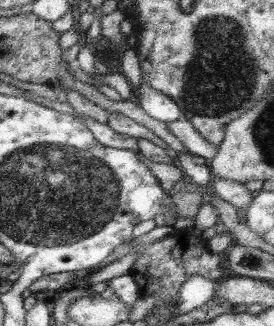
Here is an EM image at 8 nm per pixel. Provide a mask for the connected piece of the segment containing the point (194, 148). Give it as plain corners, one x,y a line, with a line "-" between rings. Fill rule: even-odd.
188,119
174,120
174,122
166,122
168,125
168,131
172,135
180,139
180,142
184,143
184,146
195,156
202,156
208,160
212,160
218,152
218,146
212,145
212,143
206,141
200,131
192,125

